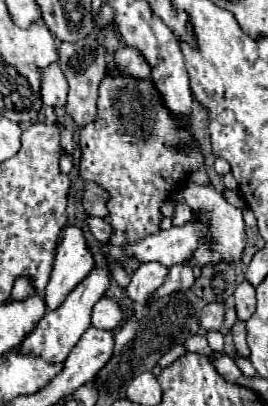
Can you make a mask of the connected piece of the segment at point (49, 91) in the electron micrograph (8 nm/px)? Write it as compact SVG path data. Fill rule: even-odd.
M57 64L43 70L41 98L43 98L45 106L63 108L67 102L67 90L69 90L69 84L67 84L67 80L65 80L65 76Z

